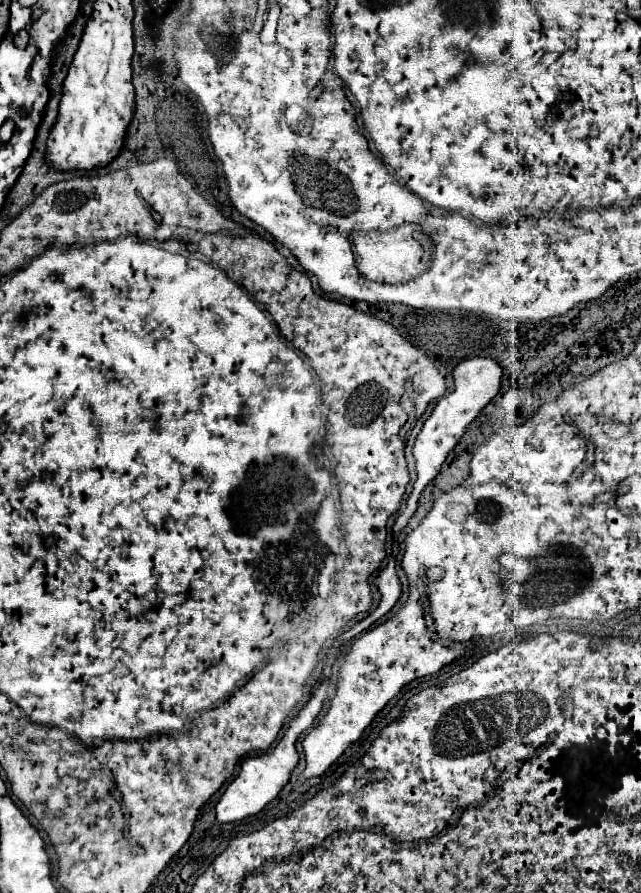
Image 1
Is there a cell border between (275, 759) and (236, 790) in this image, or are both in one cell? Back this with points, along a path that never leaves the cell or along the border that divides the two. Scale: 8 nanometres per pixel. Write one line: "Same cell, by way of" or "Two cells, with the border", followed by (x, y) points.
Same cell, by way of (259, 784)

